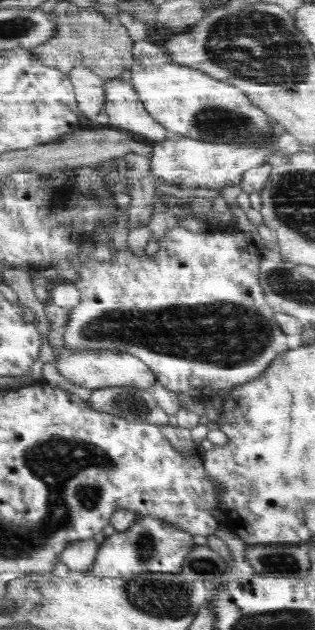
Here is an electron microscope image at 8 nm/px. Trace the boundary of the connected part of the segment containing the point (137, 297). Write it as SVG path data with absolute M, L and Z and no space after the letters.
M231 227L224 229L212 229L207 234L189 232L185 228L173 228L161 237L159 241L160 250L155 256L135 256L131 250L118 251L117 256L108 262L96 262L90 258L83 258L83 264L77 271L79 278L74 282L80 293L80 301L75 308L71 308L69 322L62 329L65 347L72 352L127 352L139 358L151 372L155 374L156 380L165 388L175 393L204 392L214 393L220 389L234 387L258 376L270 368L276 359L292 350L298 343L298 336L285 334L273 317L273 307L265 300L264 291L259 284L259 262L261 262L261 250L242 235L241 232Z

